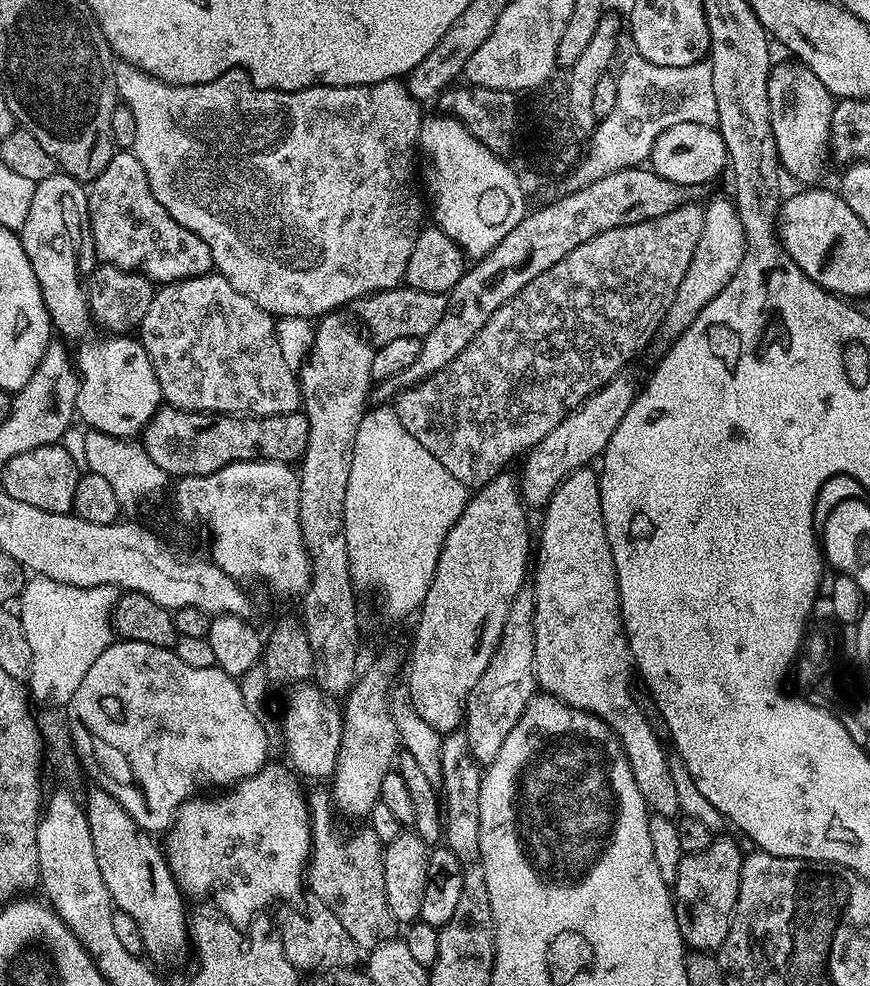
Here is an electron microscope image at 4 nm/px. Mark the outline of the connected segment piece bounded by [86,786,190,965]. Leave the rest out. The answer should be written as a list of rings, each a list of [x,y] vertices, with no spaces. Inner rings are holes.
[[[93,787],[86,800],[90,822],[90,838],[94,838],[94,858],[102,870],[102,882],[112,895],[112,903],[119,911],[130,914],[138,922],[144,951],[149,961],[172,964],[179,956],[190,952],[190,916],[184,913],[186,898],[172,877],[165,849],[155,844],[153,837],[139,828],[126,814],[123,806],[106,790]]]

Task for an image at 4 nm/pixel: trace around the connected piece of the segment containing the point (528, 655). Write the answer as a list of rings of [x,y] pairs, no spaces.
[[[521,590],[512,599],[502,626],[500,641],[486,666],[482,678],[470,690],[462,731],[468,740],[472,756],[487,766],[498,754],[506,734],[515,726],[525,705],[534,695],[534,602],[532,593]]]

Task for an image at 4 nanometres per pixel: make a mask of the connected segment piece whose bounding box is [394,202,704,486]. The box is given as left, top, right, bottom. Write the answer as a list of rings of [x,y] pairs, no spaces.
[[[689,202],[656,218],[643,220],[630,226],[618,226],[614,230],[606,230],[590,238],[590,242],[582,242],[582,246],[570,250],[570,254],[566,254],[562,262],[538,274],[534,282],[522,286],[522,290],[518,290],[514,298],[498,306],[498,310],[490,314],[490,320],[486,322],[486,326],[478,330],[474,340],[452,362],[442,366],[434,375],[425,378],[421,384],[405,388],[399,396],[395,397],[394,407],[402,426],[406,426],[406,430],[410,430],[410,434],[414,434],[414,438],[418,438],[418,442],[422,442],[422,446],[426,446],[426,450],[430,450],[430,454],[434,454],[434,458],[438,458],[438,462],[442,462],[442,466],[446,466],[446,470],[450,470],[450,474],[454,474],[454,478],[458,478],[465,486],[486,484],[492,477],[500,475],[514,456],[523,457],[528,449],[533,448],[542,438],[546,438],[546,434],[550,434],[550,430],[554,430],[554,426],[558,426],[558,422],[562,422],[572,409],[577,408],[586,397],[594,395],[599,388],[606,386],[606,382],[621,375],[627,369],[624,367],[652,339],[654,341],[657,339],[660,323],[664,320],[666,310],[670,302],[674,302],[674,294],[678,294],[678,286],[682,278],[686,278],[686,270],[690,270],[690,258],[694,258],[694,246],[698,246],[698,238],[702,238],[703,225],[703,207],[699,203]]]

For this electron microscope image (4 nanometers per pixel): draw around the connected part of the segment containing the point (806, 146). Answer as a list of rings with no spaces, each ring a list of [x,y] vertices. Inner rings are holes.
[[[773,63],[768,74],[770,126],[778,146],[780,167],[797,180],[800,186],[816,186],[824,176],[824,163],[830,160],[832,110],[834,98],[806,65]]]

